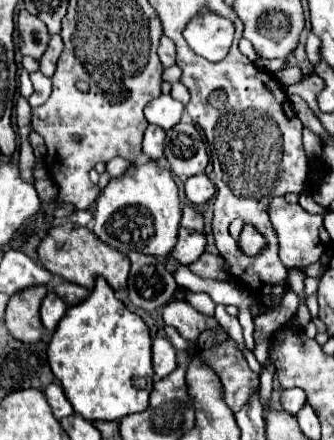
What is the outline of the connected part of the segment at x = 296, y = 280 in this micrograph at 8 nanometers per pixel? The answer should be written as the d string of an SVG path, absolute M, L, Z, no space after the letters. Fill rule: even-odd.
M296 269L288 270L287 282L289 288L298 295L302 295L305 277L306 275L301 271L297 271Z

